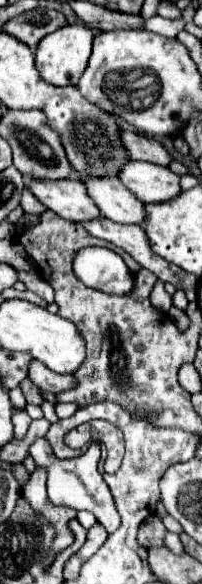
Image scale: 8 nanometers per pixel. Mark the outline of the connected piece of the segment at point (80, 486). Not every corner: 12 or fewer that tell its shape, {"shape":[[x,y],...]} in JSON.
{"shape":[[45,439],[29,455],[47,469],[51,503],[91,511],[113,533],[121,519],[97,471],[99,445],[57,459]]}

